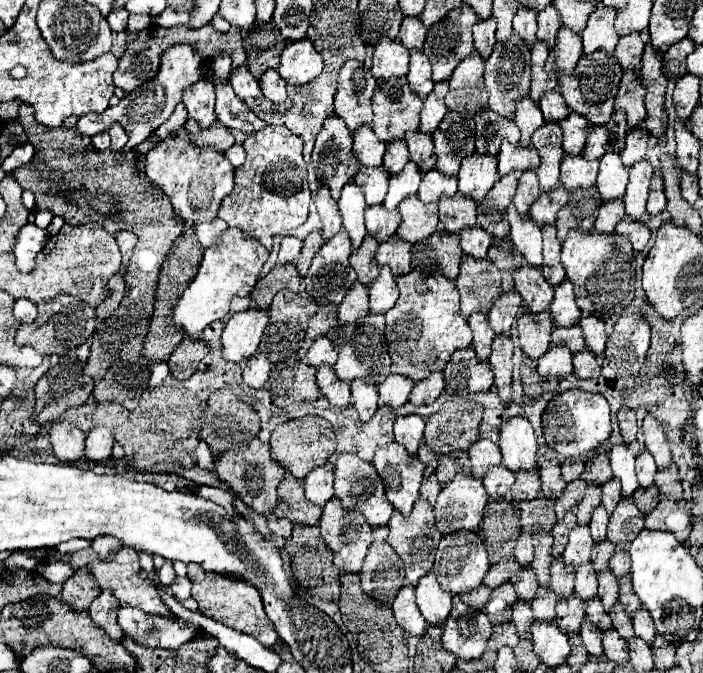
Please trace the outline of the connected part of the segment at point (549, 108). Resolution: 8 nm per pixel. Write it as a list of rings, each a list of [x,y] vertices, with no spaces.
[[[559,92],[545,94],[539,100],[539,106],[541,106],[541,112],[545,116],[545,122],[559,122],[559,120],[565,120],[565,116],[569,116],[569,108]]]

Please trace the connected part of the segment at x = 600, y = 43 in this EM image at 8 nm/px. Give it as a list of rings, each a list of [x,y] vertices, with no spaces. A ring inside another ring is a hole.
[[[599,6],[599,8],[589,16],[587,28],[585,28],[583,34],[581,34],[583,54],[585,54],[585,56],[593,54],[595,50],[605,50],[607,56],[613,56],[615,46],[617,46],[617,40],[619,40],[617,32],[615,32],[615,28],[613,28],[615,14],[617,14],[617,10]]]

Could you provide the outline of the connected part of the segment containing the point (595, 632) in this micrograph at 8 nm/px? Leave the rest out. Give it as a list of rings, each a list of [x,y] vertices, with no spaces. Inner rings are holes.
[[[583,622],[581,624],[581,638],[583,638],[583,644],[589,652],[589,656],[603,656],[603,644],[601,644],[601,630],[597,626],[593,626],[591,622]]]

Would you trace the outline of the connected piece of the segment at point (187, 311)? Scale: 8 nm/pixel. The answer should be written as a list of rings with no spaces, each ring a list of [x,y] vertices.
[[[229,228],[225,236],[221,236],[215,248],[207,248],[203,254],[201,268],[197,276],[189,282],[185,292],[177,298],[173,306],[173,326],[183,330],[183,336],[197,340],[201,332],[217,320],[223,320],[229,314],[231,300],[235,296],[249,296],[251,288],[257,282],[257,276],[269,258],[269,252],[253,238],[247,238],[243,232]]]

